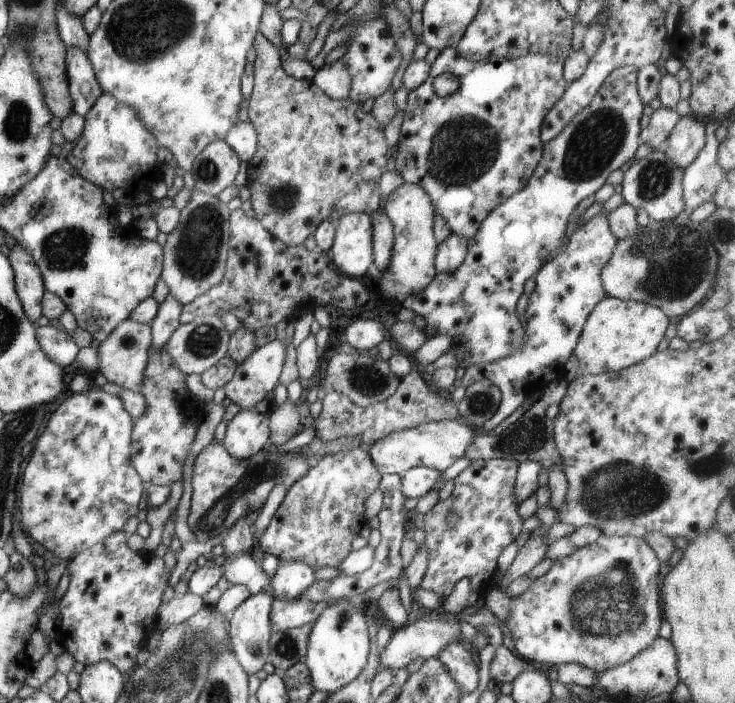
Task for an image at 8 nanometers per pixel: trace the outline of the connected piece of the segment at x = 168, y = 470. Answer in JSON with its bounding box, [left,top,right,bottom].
[130,348,203,488]

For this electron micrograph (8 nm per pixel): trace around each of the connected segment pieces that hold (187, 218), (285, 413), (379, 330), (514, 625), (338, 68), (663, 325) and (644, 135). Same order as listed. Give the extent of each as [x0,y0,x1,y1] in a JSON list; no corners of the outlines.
[[162,192,231,305],[269,399,300,446],[344,318,388,352],[503,534,664,672],[314,58,352,100],[564,295,670,381],[639,106,680,151]]

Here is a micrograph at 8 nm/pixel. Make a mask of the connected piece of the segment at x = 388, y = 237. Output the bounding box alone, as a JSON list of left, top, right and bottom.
[372,209,394,272]

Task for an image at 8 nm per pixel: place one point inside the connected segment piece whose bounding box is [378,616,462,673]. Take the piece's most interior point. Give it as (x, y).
(425, 638)

